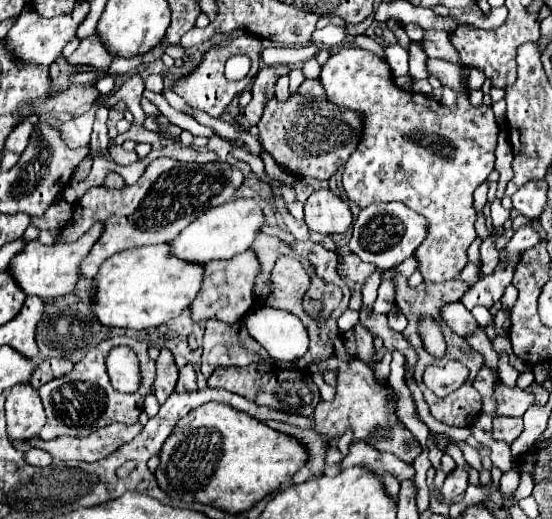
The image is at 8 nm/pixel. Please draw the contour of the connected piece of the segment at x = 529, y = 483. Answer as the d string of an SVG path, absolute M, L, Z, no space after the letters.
M521 474L521 482L515 490L515 498L517 500L527 498L527 496L531 496L531 490L533 490L533 478L529 478L529 474Z

